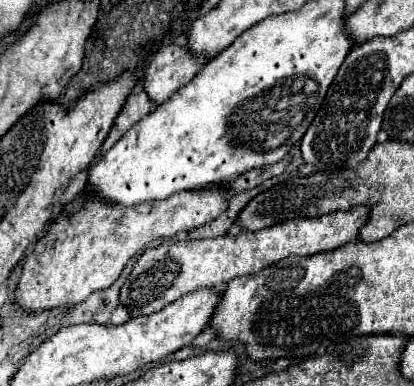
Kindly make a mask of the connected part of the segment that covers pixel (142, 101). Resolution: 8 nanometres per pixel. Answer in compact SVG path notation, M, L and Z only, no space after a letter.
M144 90L132 92L132 94L126 98L120 114L116 116L116 120L114 120L114 124L112 124L112 130L110 130L108 138L104 140L100 152L106 154L106 152L120 140L120 136L124 136L124 134L130 130L130 126L136 124L138 120L142 120L148 112L152 112L152 102L148 100L146 92L144 92Z

